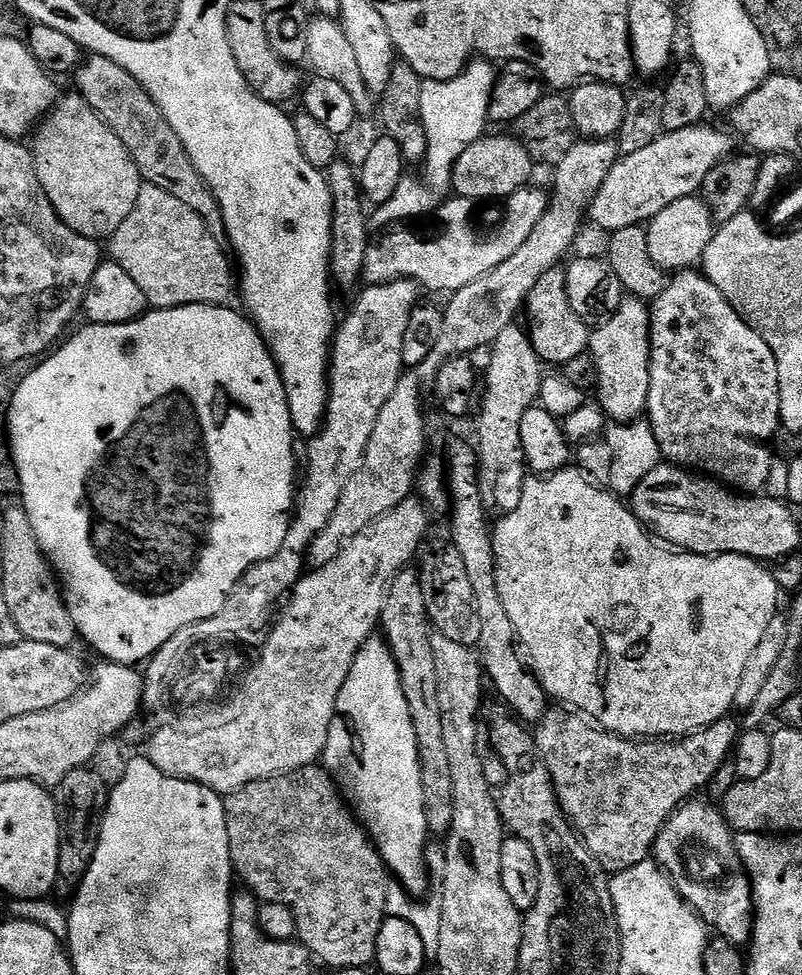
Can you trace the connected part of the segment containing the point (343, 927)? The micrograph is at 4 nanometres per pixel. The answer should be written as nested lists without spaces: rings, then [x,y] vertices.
[[[315,763],[281,776],[250,782],[250,786],[242,786],[242,790],[229,792],[224,796],[224,809],[226,810],[226,830],[230,834],[230,858],[232,859],[233,873],[238,877],[239,883],[241,880],[244,883],[241,885],[251,892],[257,901],[266,904],[281,904],[290,908],[290,914],[294,914],[299,943],[313,954],[319,954],[319,952],[366,952],[366,954],[372,954],[374,952],[378,943],[378,932],[386,917],[384,907],[386,906],[386,887],[390,884],[390,873],[380,853],[377,852],[376,845],[372,843],[368,833],[365,832],[363,824],[356,819],[327,768]]]

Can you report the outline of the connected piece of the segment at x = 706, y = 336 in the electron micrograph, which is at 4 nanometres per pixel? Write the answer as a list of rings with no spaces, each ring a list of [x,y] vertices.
[[[681,270],[675,273],[665,283],[662,294],[658,294],[658,298],[651,301],[650,311],[652,313],[652,349],[650,350],[650,398],[646,420],[654,430],[654,438],[658,438],[661,457],[667,463],[689,469],[693,473],[707,474],[741,494],[763,493],[767,489],[770,470],[774,463],[772,448],[768,443],[775,438],[776,428],[778,432],[781,427],[778,362],[774,358],[774,350],[770,350],[770,346],[766,346],[764,339],[739,316],[734,306],[730,306],[730,302],[721,294],[718,286],[711,284],[707,276],[696,270]]]

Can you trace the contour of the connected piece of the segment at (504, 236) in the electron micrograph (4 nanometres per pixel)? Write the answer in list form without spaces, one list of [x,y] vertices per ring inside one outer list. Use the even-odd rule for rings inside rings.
[[[535,186],[519,188],[506,201],[508,209],[504,212],[504,221],[489,236],[479,236],[475,226],[472,225],[472,216],[468,213],[469,201],[458,195],[453,195],[451,199],[445,199],[438,209],[440,221],[436,224],[436,233],[433,236],[428,232],[415,232],[412,226],[400,226],[395,230],[385,231],[388,233],[378,237],[377,240],[375,237],[366,250],[363,283],[365,285],[392,284],[395,280],[412,280],[415,284],[419,284],[421,289],[428,291],[429,288],[432,292],[451,294],[462,290],[462,286],[482,278],[482,274],[490,274],[490,270],[494,270],[494,266],[502,266],[502,262],[506,262],[506,258],[512,257],[522,247],[522,242],[526,242],[526,238],[530,238],[530,230],[534,230],[534,226],[538,226],[542,214],[550,203],[546,192],[540,188],[535,188]]]

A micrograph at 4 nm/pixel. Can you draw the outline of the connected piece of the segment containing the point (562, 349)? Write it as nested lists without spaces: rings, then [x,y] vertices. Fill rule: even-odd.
[[[563,267],[551,268],[538,278],[538,282],[528,294],[527,312],[526,331],[531,337],[534,350],[545,365],[563,366],[570,362],[570,358],[578,358],[578,354],[588,352],[590,328],[581,316],[574,314],[574,306],[570,306],[566,290],[566,271]]]

